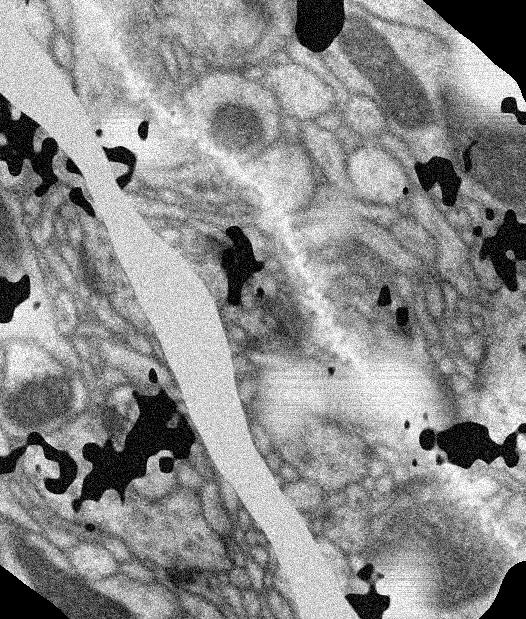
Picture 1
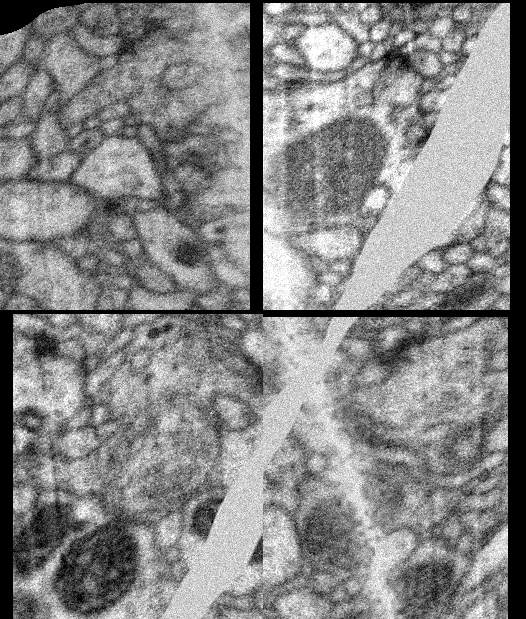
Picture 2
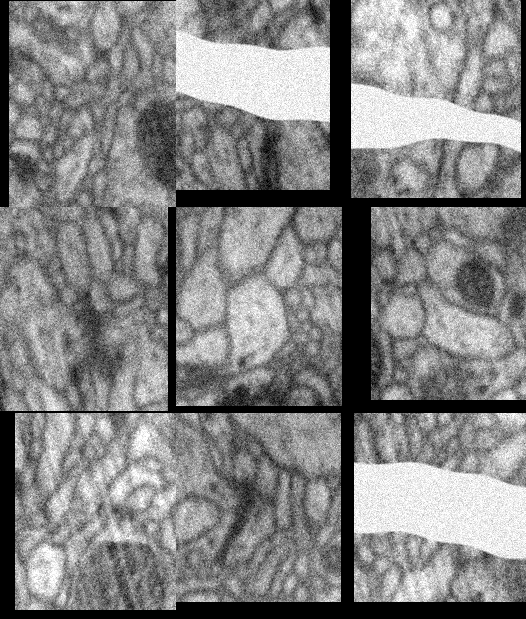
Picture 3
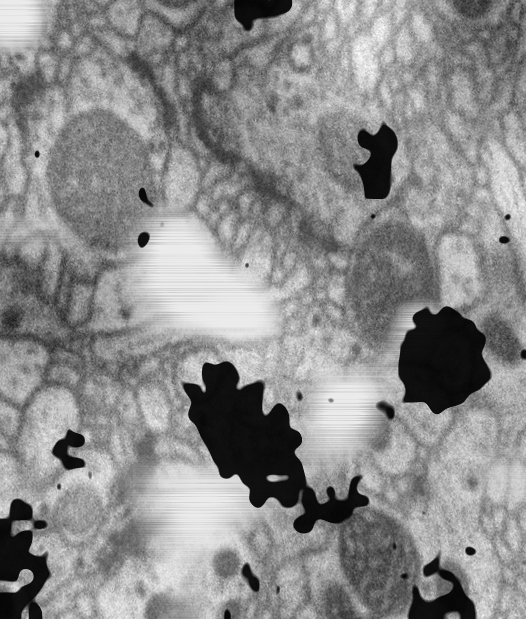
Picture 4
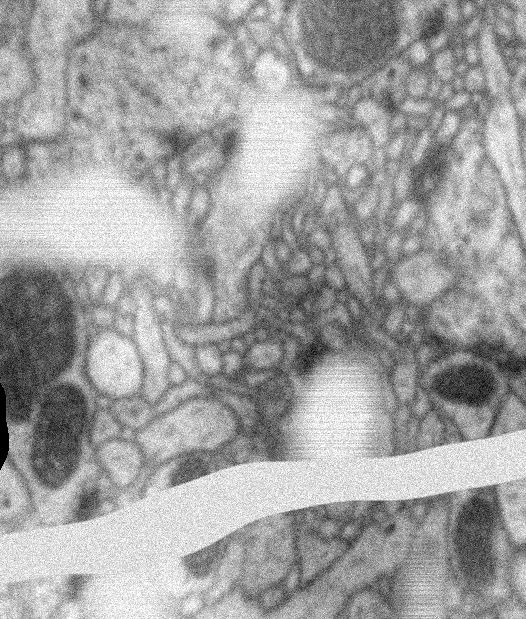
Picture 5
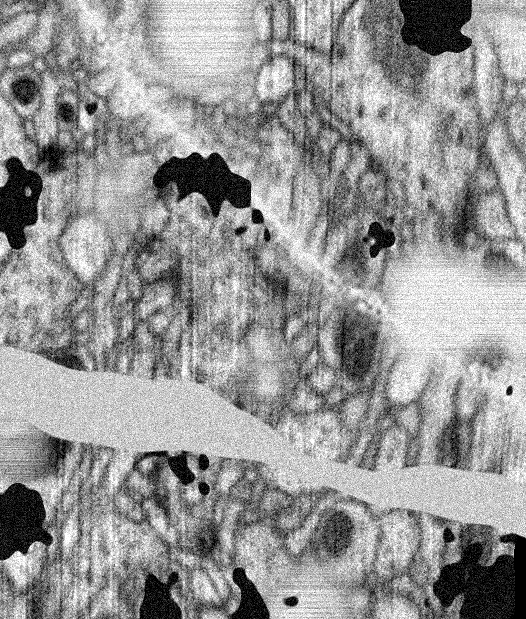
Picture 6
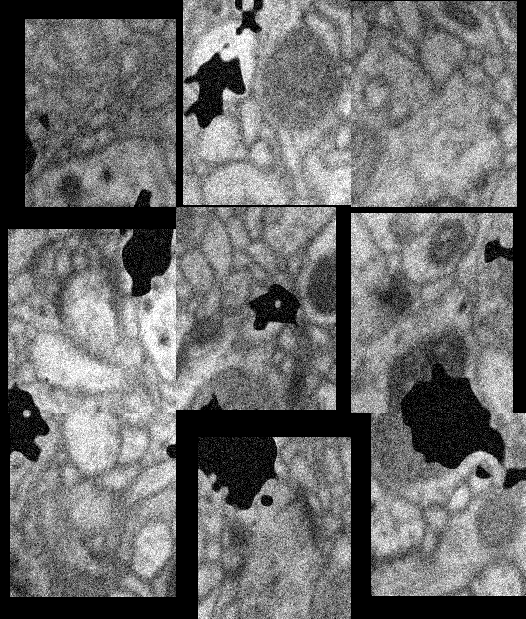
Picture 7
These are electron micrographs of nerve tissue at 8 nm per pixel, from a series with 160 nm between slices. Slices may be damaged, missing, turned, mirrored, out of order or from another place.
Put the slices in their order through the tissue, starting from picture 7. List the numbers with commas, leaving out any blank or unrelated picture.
7, 4, 2, 3, 5, 1, 6

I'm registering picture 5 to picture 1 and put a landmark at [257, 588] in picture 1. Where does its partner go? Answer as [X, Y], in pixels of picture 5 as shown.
[459, 99]

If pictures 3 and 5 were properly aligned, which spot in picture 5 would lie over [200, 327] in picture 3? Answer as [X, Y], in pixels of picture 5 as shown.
[460, 436]

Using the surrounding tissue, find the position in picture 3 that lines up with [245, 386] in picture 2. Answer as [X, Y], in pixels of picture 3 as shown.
[205, 550]

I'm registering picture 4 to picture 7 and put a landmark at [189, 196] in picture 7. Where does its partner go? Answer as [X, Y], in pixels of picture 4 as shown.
[487, 408]

